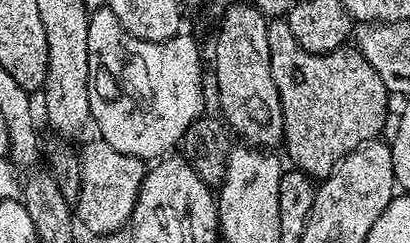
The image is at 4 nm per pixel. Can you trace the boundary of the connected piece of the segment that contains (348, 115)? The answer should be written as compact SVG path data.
M272 18L267 28L273 81L281 97L282 146L287 147L287 155L295 162L292 164L298 170L304 171L312 180L322 181L334 171L345 156L352 155L361 144L380 134L379 130L387 123L389 92L385 89L385 81L377 77L377 69L373 69L373 65L369 65L369 61L365 61L363 54L354 46L344 45L324 55L309 53L301 49L301 45L297 45L297 37L293 37L286 18Z

